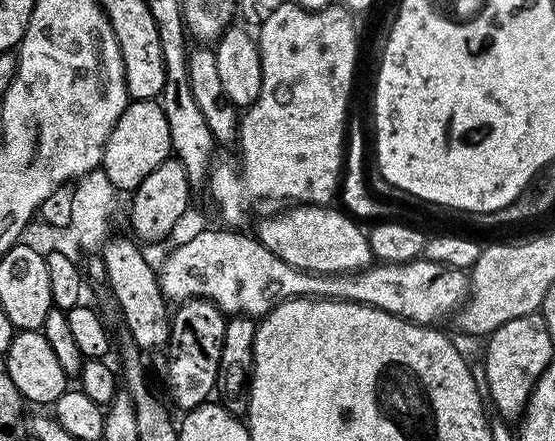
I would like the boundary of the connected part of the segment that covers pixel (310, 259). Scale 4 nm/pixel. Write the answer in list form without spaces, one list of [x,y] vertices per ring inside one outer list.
[[[296,204],[290,206],[287,213],[280,215],[279,219],[271,219],[267,226],[260,229],[259,240],[274,255],[279,256],[289,266],[300,271],[310,271],[310,273],[333,274],[356,272],[373,261],[373,252],[370,247],[368,234],[358,226],[360,225],[352,216],[342,210],[333,209],[331,205],[311,205]]]

